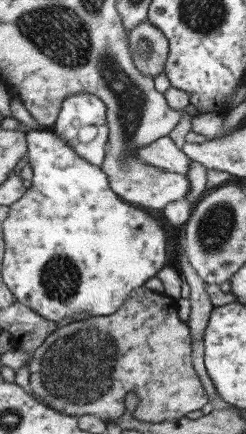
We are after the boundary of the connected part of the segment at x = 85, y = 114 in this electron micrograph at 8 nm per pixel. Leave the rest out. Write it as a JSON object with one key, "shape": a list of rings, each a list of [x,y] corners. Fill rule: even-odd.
{"shape":[[[86,92],[66,96],[61,101],[56,119],[49,129],[79,158],[93,166],[101,166],[107,149],[108,126],[105,120],[105,105],[96,96]]]}

